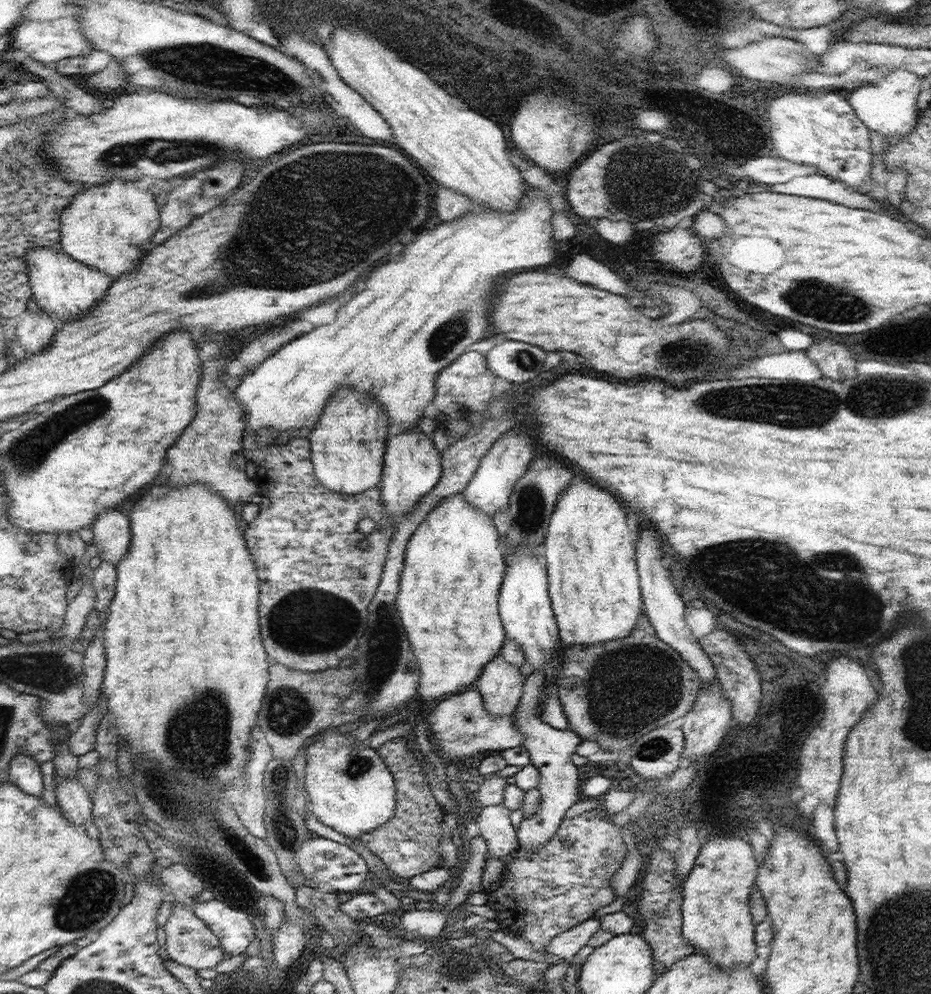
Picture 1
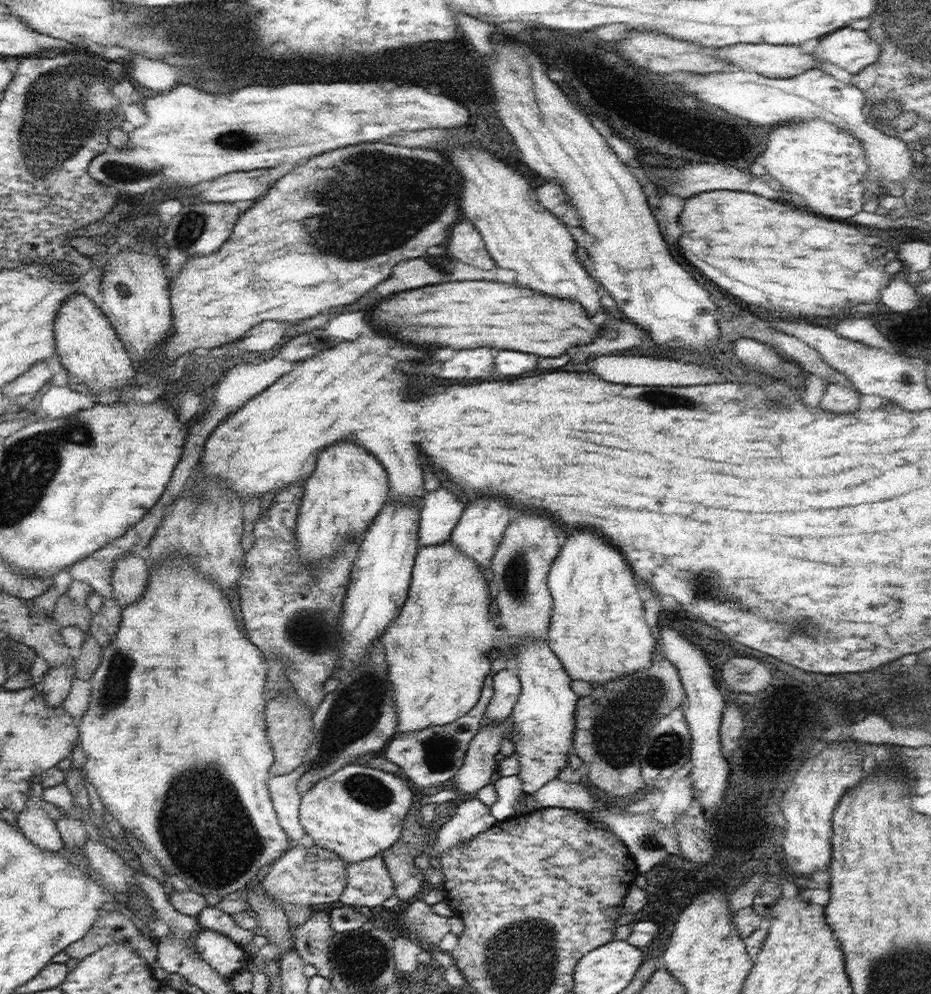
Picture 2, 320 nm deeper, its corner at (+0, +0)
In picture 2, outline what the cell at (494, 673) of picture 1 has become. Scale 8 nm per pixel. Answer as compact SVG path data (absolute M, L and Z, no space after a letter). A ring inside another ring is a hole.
M489 723L476 733L470 741L463 765L453 776L456 791L473 796L480 788L490 784L500 757L503 732L502 724Z

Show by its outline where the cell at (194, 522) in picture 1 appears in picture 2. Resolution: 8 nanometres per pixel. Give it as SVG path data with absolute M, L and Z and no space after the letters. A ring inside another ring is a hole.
M168 555L149 570L146 591L142 599L123 607L120 627L114 640L103 649L99 667L91 676L91 692L88 708L77 726L82 750L86 753L83 766L85 778L92 783L105 809L134 835L148 852L188 884L190 890L201 894L217 894L226 898L229 894L242 890L256 877L265 864L272 864L293 845L288 842L288 834L282 828L273 807L269 793L269 770L275 756L266 734L264 690L266 686L267 664L261 650L238 629L238 622L232 613L229 598L220 587L208 579L188 557Z

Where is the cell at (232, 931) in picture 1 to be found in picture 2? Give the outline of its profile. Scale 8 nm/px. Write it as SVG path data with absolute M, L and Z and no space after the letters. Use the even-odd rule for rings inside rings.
M204 928L195 940L195 949L220 976L232 978L232 975L244 970L252 956L243 946L234 942L229 936Z

